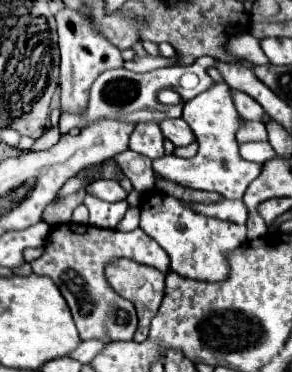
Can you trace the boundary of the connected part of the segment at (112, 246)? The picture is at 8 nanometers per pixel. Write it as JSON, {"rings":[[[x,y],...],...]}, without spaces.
{"rings":[[[73,222],[55,224],[47,236],[43,256],[31,262],[35,274],[49,276],[61,290],[81,340],[93,340],[93,338],[105,342],[133,340],[133,334],[137,330],[135,308],[129,300],[119,298],[119,294],[107,284],[103,276],[105,264],[119,256],[127,256],[135,262],[161,268],[161,272],[169,270],[167,254],[143,230],[137,228],[133,232],[119,232],[119,230],[95,228],[89,224],[81,226]]]}

